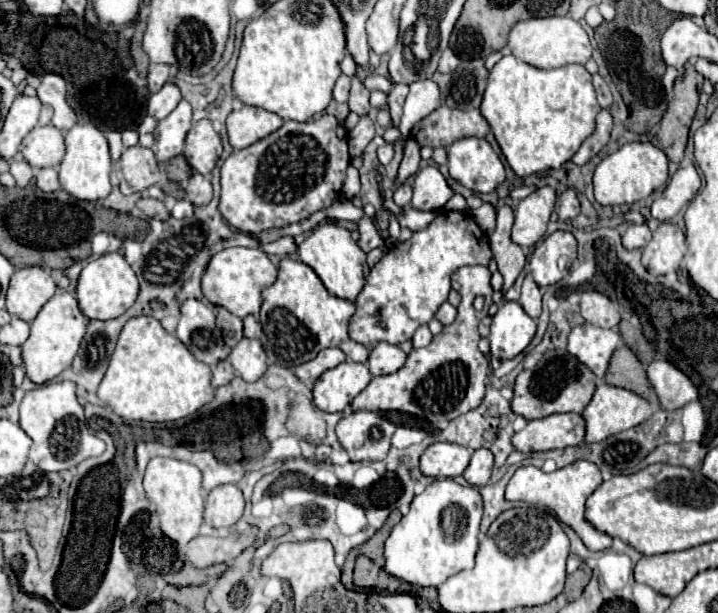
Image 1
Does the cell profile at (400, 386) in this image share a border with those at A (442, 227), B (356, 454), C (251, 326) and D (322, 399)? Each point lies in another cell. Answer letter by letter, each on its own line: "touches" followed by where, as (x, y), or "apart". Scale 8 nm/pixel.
A: touches (460, 268)
B: touches (366, 410)
C: apart
D: touches (359, 392)

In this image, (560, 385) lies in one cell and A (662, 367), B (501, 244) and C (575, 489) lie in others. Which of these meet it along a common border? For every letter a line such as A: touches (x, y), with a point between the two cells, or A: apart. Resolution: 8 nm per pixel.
A: apart
B: apart
C: apart

